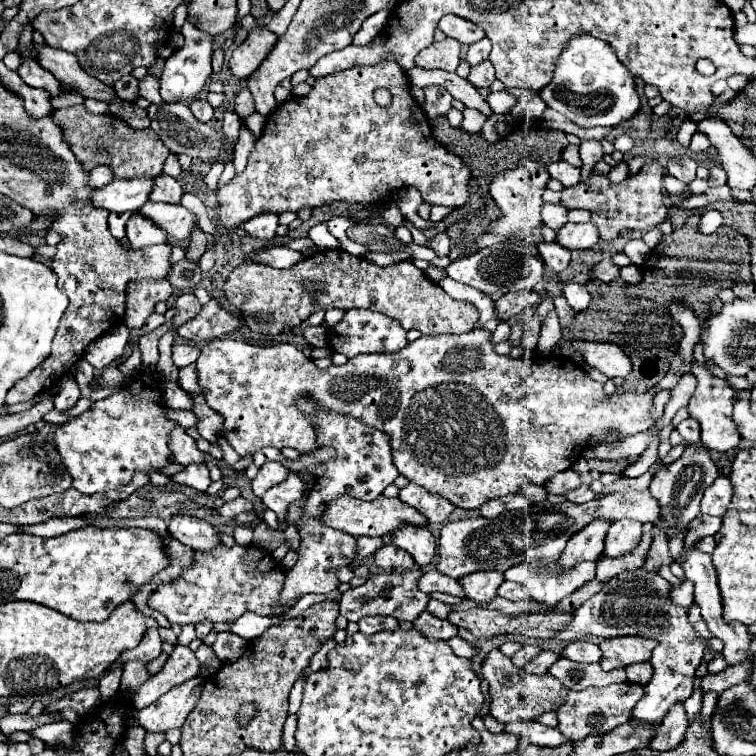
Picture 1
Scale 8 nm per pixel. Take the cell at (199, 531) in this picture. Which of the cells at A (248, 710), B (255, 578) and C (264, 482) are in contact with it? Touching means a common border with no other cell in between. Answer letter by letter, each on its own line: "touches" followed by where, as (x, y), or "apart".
A: apart
B: touches (207, 551)
C: apart

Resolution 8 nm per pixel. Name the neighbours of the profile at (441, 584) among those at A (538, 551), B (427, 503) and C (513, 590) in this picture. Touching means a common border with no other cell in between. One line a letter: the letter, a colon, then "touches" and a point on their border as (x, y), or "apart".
A: touches (446, 574)
B: apart
C: apart

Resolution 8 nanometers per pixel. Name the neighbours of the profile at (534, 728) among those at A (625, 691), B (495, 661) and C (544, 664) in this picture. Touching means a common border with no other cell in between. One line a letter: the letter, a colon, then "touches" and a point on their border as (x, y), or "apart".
A: touches (562, 733)
B: touches (520, 721)
C: apart

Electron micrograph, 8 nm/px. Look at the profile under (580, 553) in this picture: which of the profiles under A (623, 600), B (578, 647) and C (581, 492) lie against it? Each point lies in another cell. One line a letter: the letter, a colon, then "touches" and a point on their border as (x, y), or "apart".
A: apart
B: apart
C: apart

